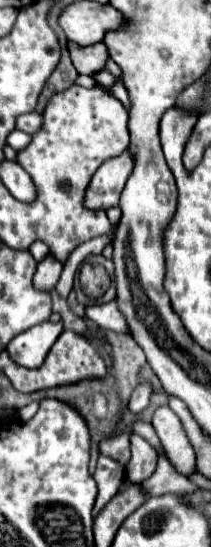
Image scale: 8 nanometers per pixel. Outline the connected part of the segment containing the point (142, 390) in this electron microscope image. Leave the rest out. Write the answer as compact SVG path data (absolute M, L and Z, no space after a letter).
M142 382L136 386L136 390L132 392L130 396L130 402L128 402L128 410L130 412L142 412L146 406L148 406L148 400L150 400L150 394L152 394L152 384L150 382Z

